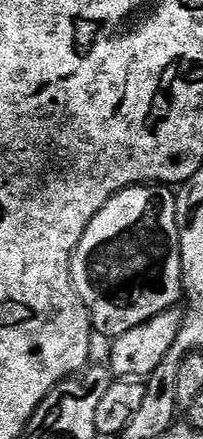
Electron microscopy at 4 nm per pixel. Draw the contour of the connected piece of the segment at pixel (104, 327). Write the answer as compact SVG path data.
M158 183L130 185L114 193L93 215L93 223L81 235L81 243L71 257L71 283L83 306L91 312L91 323L96 330L108 333L108 338L120 337L133 327L141 327L153 315L176 308L184 300L183 268L181 267L181 235L177 197L168 186Z

